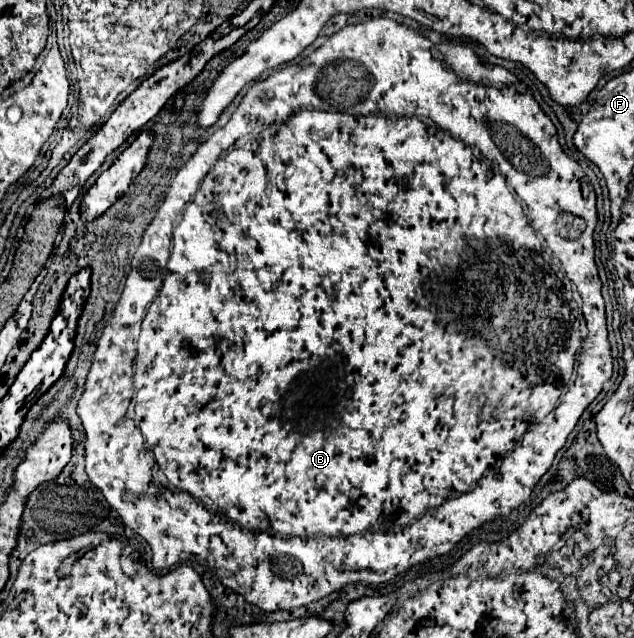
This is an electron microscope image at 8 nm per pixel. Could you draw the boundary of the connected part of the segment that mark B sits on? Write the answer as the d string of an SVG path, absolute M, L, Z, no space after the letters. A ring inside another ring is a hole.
M382 16L382 18L374 18L374 20L370 20L370 22L364 22L364 24L354 24L354 26L346 26L346 28L342 28L342 30L340 30L340 32L336 32L336 34L334 34L334 36L330 36L330 38L328 38L328 40L326 40L326 44L324 44L324 46L320 46L320 48L318 48L318 50L316 50L316 52L314 52L314 54L310 54L310 56L308 56L308 58L304 58L304 60L302 60L302 62L300 62L300 64L294 64L294 66L286 66L286 68L282 68L282 70L278 70L278 72L274 72L274 74L270 74L270 76L268 76L268 78L264 78L264 80L258 80L258 82L254 82L254 84L252 84L252 86L250 86L250 88L248 88L248 92L246 92L246 94L244 94L244 98L242 98L242 102L240 102L240 104L238 104L238 108L236 108L236 110L234 110L234 114L232 114L232 116L230 116L230 120L228 120L228 122L226 122L226 126L222 126L222 128L220 128L220 130L216 130L216 132L214 132L214 134L212 134L212 136L210 136L210 138L208 138L208 140L204 140L204 142L202 142L202 144L200 144L200 148L198 148L198 150L196 150L196 154L194 154L194 156L192 156L192 158L190 158L190 162L188 162L188 164L186 164L186 166L184 166L184 168L180 168L180 172L178 172L178 174L176 174L176 178L174 178L174 180L172 180L172 186L170 186L170 192L168 192L168 196L166 196L166 200L164 200L164 202L162 202L162 206L160 206L160 208L158 208L158 212L156 212L156 216L154 216L154 220L152 220L152 222L150 222L150 226L148 226L148 228L146 228L146 232L144 232L144 236L142 236L142 244L140 244L140 246L138 246L138 250L136 250L136 254L134 254L134 258L132 258L132 264L130 264L130 266L132 266L132 270L130 270L130 274L128 274L128 278L126 278L126 286L124 286L124 290L122 290L122 296L120 296L120 300L118 300L118 304L116 304L116 308L120 308L120 324L114 324L114 323L112 323L112 321L111 321L111 319L110 319L110 321L109 321L109 322L108 322L108 323L107 323L107 324L106 324L106 326L105 326L105 327L104 327L104 328L103 328L103 332L102 332L102 338L100 338L100 340L98 340L98 341L97 341L97 347L96 347L96 351L95 351L95 352L94 352L94 355L93 355L93 358L92 358L92 366L90 366L90 372L88 372L88 378L86 378L86 384L84 384L84 392L82 392L82 396L80 396L80 400L78 400L78 416L80 416L80 420L82 420L82 426L84 426L84 430L86 430L86 474L88 474L88 476L90 476L90 480L92 480L92 484L96 484L96 486L98 486L98 488L100 488L100 490L102 490L102 494L104 494L104 496L106 496L106 500L108 500L108 504L110 504L110 506L112 506L112 508L114 508L114 510L118 510L118 514L120 514L120 518L122 518L122 520L124 520L124 524L126 524L126 526L130 526L130 528L132 528L132 530L134 530L134 532L138 532L138 534L140 534L140 536L142 536L142 538L144 538L144 540L146 540L146 542L148 542L148 544L150 544L150 548L152 548L152 552L154 552L154 556L152 556L152 564L154 564L154 568L156 568L156 570L166 570L166 568L172 568L172 566L174 566L174 564L178 564L178 562L180 562L180 560L182 560L182 558L184 558L184 554L186 554L186 556L202 556L202 558L206 558L206 562L208 562L208 564L210 564L210 568L212 568L212 574L216 574L216 576L218 576L218 578L220 578L220 582L222 582L222 584L224 584L224 586L228 586L228 588L232 588L232 590L234 590L234 592L238 592L238 594L242 594L242 596L244 596L244 598L246 598L246 602L250 602L250 604L256 604L256 606L258 606L258 608L262 608L262 610L266 610L266 612L274 612L274 610L294 610L294 608L300 608L300 606L306 606L306 604L310 604L310 602L316 602L316 600L320 600L320 598L324 598L324 596L330 596L330 594L332 594L332 592L338 592L338 590L340 590L340 588L344 588L344 586L346 586L346 584L354 584L354 582L366 582L366 584L380 584L380 582L388 582L388 580L392 580L392 578L394 578L394 576L398 576L398 574L402 574L402 572L406 572L406 570L410 570L410 568L412 568L412 566L416 566L416 564L424 564L424 562L428 562L428 560L432 560L432 558L436 558L436 556L442 556L442 554L448 554L448 552L450 552L450 550L452 550L452 548L454 548L454 546L456 546L456 544L458 544L458 542L460 542L460 540L462 540L462 538L464 538L464 536L466 536L466 534L470 534L470 532L472 532L472 530L476 530L476 528L480 528L480 526L484 526L484 524L488 524L488 522L496 522L496 520L500 520L500 518L506 518L506 516L510 516L510 512L512 512L512 510L514 510L514 508L518 508L518 506L520 506L520 504L524 504L524 502L526 502L526 500L528 500L528 498L530 498L530 494L532 494L532 490L534 490L534 486L536 486L536 484L538 484L538 480L540 480L540 478L542 478L542 476L544 476L544 474L546 474L546 472L548 472L548 470L550 470L550 466L552 466L552 462L554 462L554 456L556 456L556 452L558 452L558 450L560 450L560 448L562 448L562 446L564 446L564 444L566 444L566 438L568 438L568 434L570 434L570 432L572 432L572 430L574 430L574 426L576 426L576 422L578 422L578 418L580 418L580 416L582 416L582 412L584 412L584 410L586 410L586 408L588 408L588 404L590 404L590 402L592 402L592 400L594 400L594 398L596 398L596 396L598 396L598 394L600 394L600 390L602 390L602 389L603 389L603 386L604 386L604 384L606 384L606 382L608 382L608 380L610 380L610 378L611 378L611 376L612 376L612 374L613 374L613 359L612 359L612 356L610 356L610 344L609 344L609 341L608 341L608 330L607 330L607 325L606 325L606 314L604 314L604 300L602 300L602 282L600 282L600 276L598 276L598 268L596 268L596 262L594 262L594 228L596 228L596 222L598 222L598 210L596 210L596 194L594 194L594 188L592 188L592 184L590 184L590 180L588 180L588 176L586 176L586 174L582 174L582 170L580 170L580 164L578 164L578 162L574 162L574 160L572 160L572 158L568 158L568 156L566 156L566 154L564 154L564 152L562 152L562 146L560 146L560 142L558 142L558 134L556 134L556 126L554 126L554 124L552 124L552 120L550 120L550 118L548 118L548 116L546 116L546 114L544 114L544 110L542 110L542 108L540 108L540 106L538 106L538 102L536 102L536 100L534 100L534 96L532 96L532 92L530 92L530 90L528 90L528 86L526 86L526 84L524 84L524 82L520 82L520 80L518 80L518 78L516 78L516 76L514 76L514 74L512 74L512 72L508 72L508 70L506 70L506 68L502 68L502 66L492 66L492 64L486 64L486 62L482 62L482 60L480 60L480 58L478 58L478 56L476 56L476 54L474 54L474 52L472 52L472 50L470 50L470 48L468 48L468 46L450 46L450 44L440 44L440 50L438 50L438 48L436 48L436 44L432 44L432 42L430 42L430 40L428 40L428 38L424 38L424 36L420 36L420 34L418 34L418 32L414 32L414 30L410 30L410 28L406 28L406 26L404 26L404 24L400 24L400 22L396 22L396 20L392 20L392 18L386 18L386 16ZM414 114L416 114L416 116L418 116L418 118L420 118L420 116L426 116L426 118L430 118L430 120L432 120L432 122L436 122L436 124L438 124L438 126L436 126L436 124L424 124L424 122L422 122L422 120L418 120L418 118L414 118ZM262 124L266 124L266 126L268 126L268 124L270 124L270 126L268 126L268 128L258 128L258 130L256 130L256 132L252 132L252 136L248 136L248 138L246 138L246 140L242 140L242 142L240 142L240 144L236 144L236 140L240 140L240 138L242 138L242 136L246 136L246 134L250 134L250 130L254 130L254 128L256 128L256 126L262 126ZM466 144L472 144L472 146L476 146L476 148L478 148L478 150L480 150L480 152L482 152L482 156L480 156L480 154L476 154L476 152L474 152L474 150L472 150L472 148L470 148L470 146L466 146ZM506 258L512 258L512 264L506 264ZM585 318L586 318L586 321L585 321L585 322L586 322L586 324L588 324L588 336L586 336L586 338L584 338L584 342L582 342L582 336L580 336L580 320L581 320L581 319L584 319L584 320L585 320ZM576 356L578 356L578 376L576 376L576 380L574 380L574 384L572 384L572 386L570 386L570 390L568 390L568 392L566 392L566 394L564 394L564 386L568 386L568 384L570 384L570 382L572 382L572 372L574 372L574 364L576 364ZM134 358L136 358L136 372L134 372L134 388L136 388L136 420L132 420L132 421L133 421L133 422L132 422L132 428L116 428L116 424L118 424L118 422L120 422L120 420L124 420L124 418L126 418L126 410L128 410L128 404L130 404L130 400L132 400L132 394L134 394L134 393L135 393L135 389L134 389L134 388L132 388L132 366L134 366ZM144 440L146 440L146 446L152 446L152 454L154 454L154 458L156 458L156 462L158 462L158 466L160 466L160 470L162 470L162 472L164 472L164 474L166 474L166 478L168 478L168 480L170 480L170 484L174 484L174 486L176 486L176 488L178 488L178 490L182 490L182 492L178 492L178 494L172 494L172 492L168 492L168 490L164 490L164 488L160 488L160 486L158 486L158 484L152 484L152 488L148 488L148 482L150 482L150 480L152 480L152 468L156 468L156 462L154 462L154 460L152 460L152 454L150 454L150 452L148 452L148 450L146 450L146 446L144 446Z

